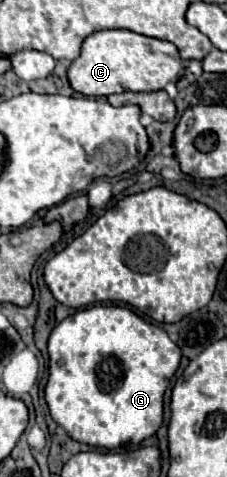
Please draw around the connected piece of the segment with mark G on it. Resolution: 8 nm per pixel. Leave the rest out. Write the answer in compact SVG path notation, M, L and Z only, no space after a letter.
M91 306L91 308L83 308L79 312L75 312L73 316L67 316L63 322L59 322L49 338L49 380L47 380L47 388L45 388L45 400L49 404L49 412L53 416L53 420L63 426L67 430L67 434L79 442L91 444L91 446L103 446L109 450L121 448L125 444L141 444L145 438L151 438L163 424L163 396L165 390L171 382L171 378L175 376L177 368L181 362L181 348L167 336L167 332L151 322L145 322L141 316L137 316L133 310L125 308L125 306Z

